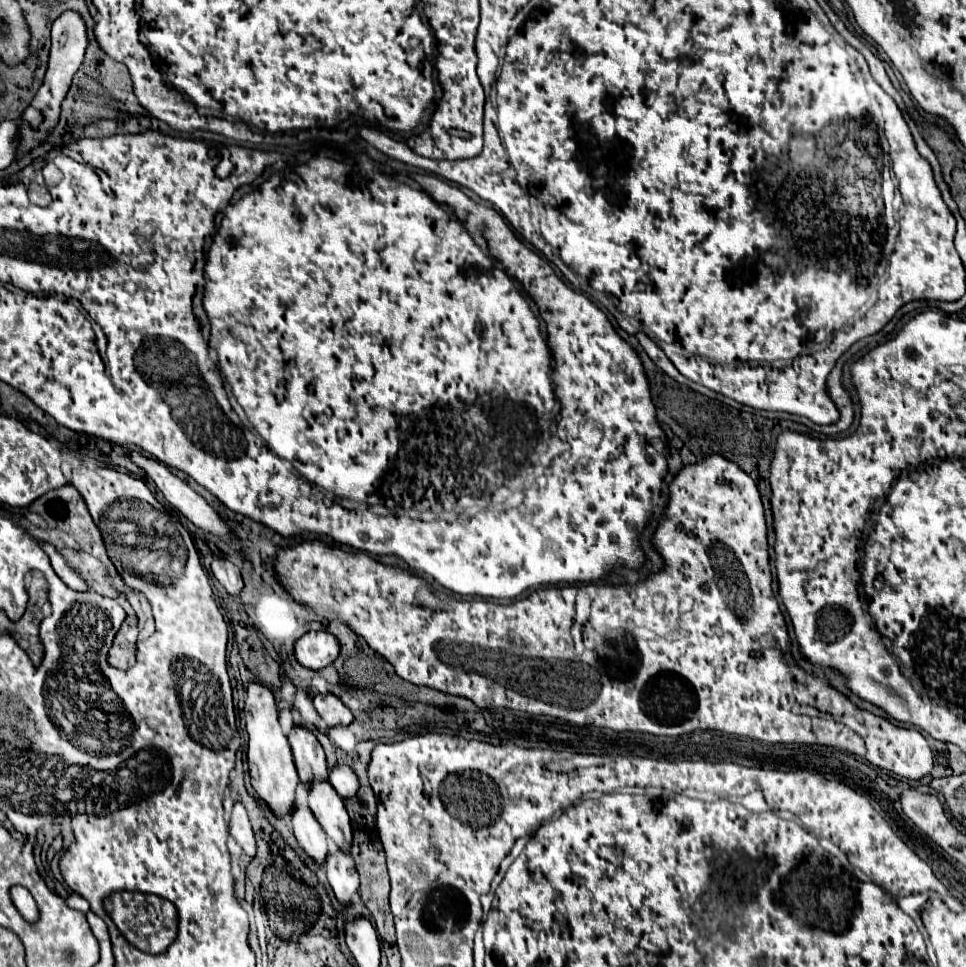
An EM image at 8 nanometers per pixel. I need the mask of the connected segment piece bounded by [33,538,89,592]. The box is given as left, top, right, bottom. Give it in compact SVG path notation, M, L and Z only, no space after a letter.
M33 538L33 540L43 548L43 552L45 552L45 554L49 556L49 560L51 560L51 566L53 566L55 574L57 574L71 590L89 592L89 584L87 584L87 580L81 576L81 572L77 572L77 570L67 562L67 558L65 558L61 552L55 550L53 544L41 542L41 540L37 540L37 538Z

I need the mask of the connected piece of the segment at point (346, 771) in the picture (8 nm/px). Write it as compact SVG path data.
M335 766L329 772L329 784L335 788L335 792L341 798L353 798L357 794L357 788L359 788L357 776L349 766Z

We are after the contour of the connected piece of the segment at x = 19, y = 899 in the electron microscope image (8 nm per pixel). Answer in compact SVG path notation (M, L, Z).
M13 886L10 889L10 897L23 918L33 923L38 919L39 910L30 892L22 886Z

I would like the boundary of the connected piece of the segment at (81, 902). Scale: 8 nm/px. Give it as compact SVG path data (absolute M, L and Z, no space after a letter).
M75 892L70 893L69 896L65 898L65 902L67 902L67 906L70 908L81 910L83 914L87 914L87 912L89 912L89 904L87 904L87 900L85 900L83 896L75 894Z

